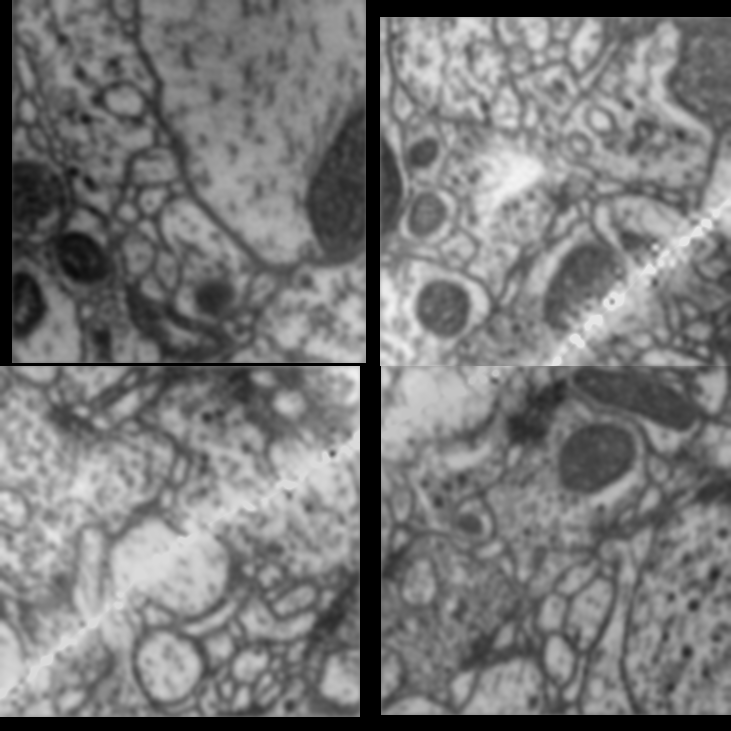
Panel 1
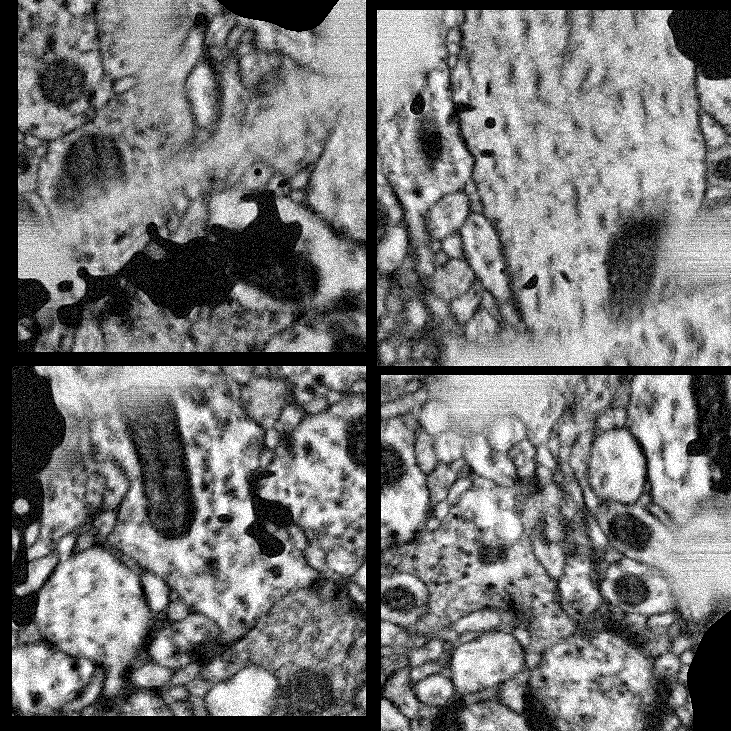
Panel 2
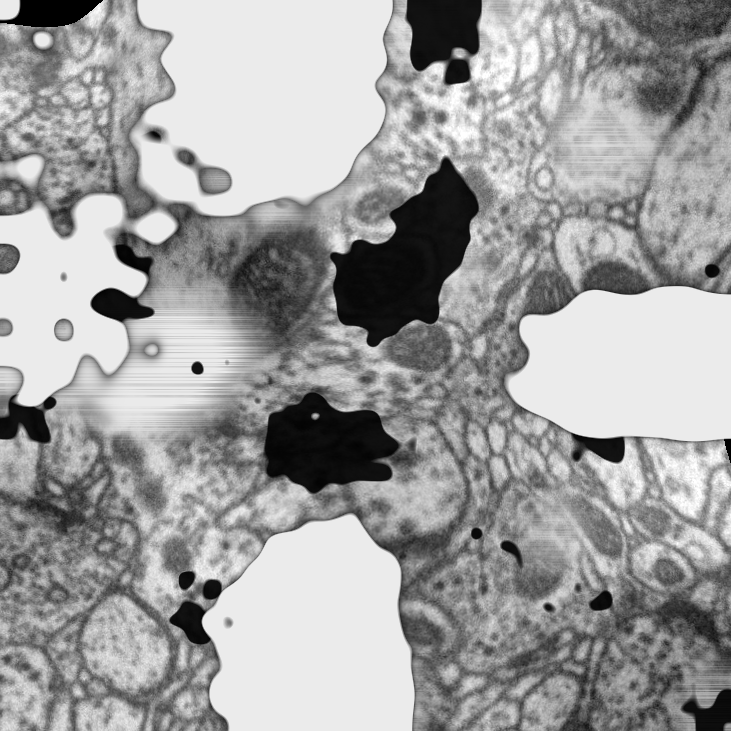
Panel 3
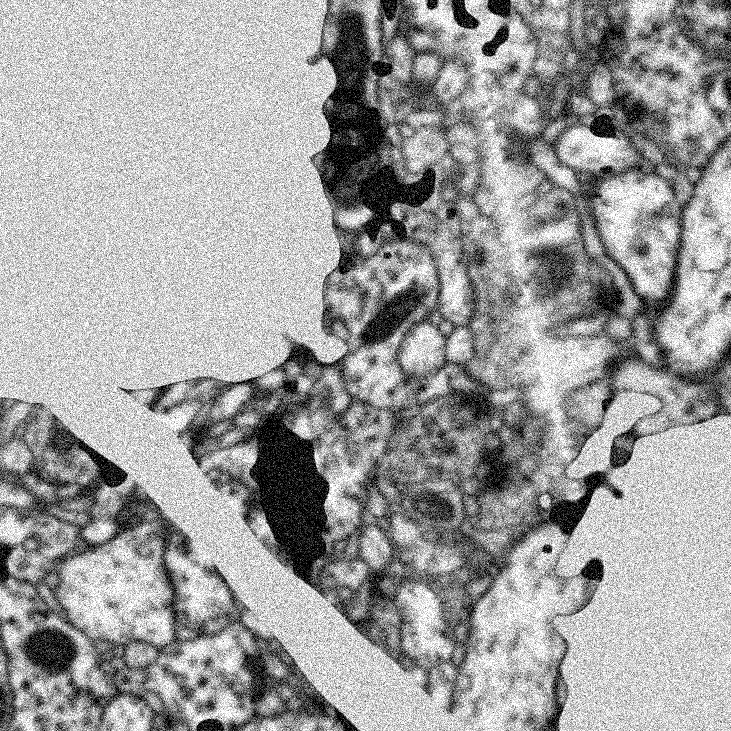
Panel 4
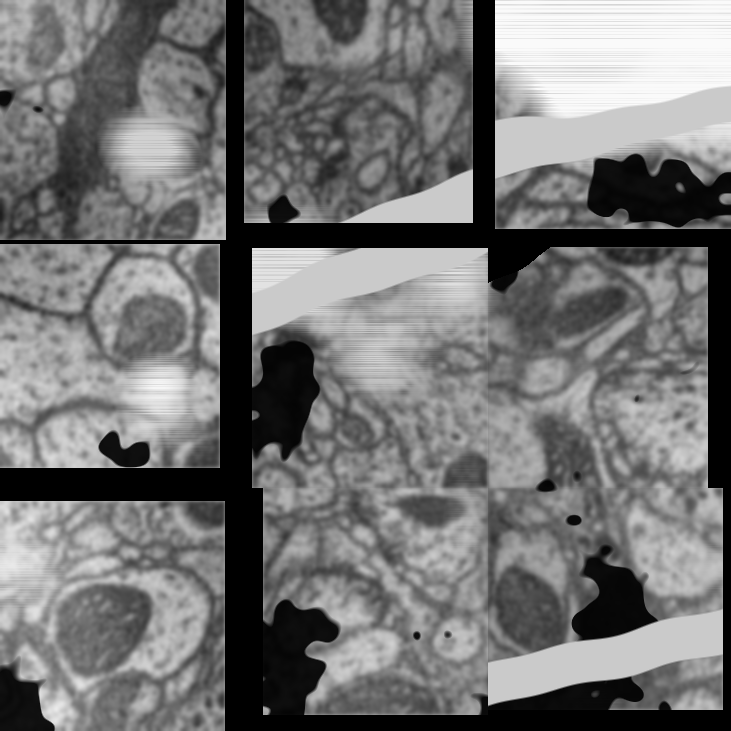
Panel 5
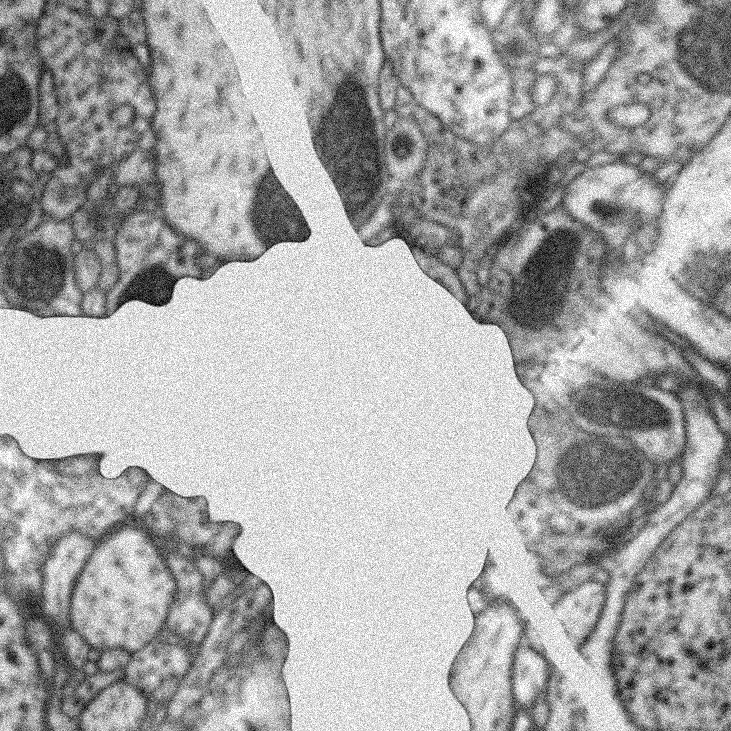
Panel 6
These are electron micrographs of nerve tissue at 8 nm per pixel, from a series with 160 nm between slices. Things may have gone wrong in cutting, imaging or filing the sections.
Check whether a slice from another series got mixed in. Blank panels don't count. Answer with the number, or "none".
5

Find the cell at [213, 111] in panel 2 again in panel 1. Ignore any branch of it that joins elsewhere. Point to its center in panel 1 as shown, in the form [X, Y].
[583, 49]

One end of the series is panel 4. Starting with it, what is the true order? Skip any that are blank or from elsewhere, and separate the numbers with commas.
4, 6, 1, 3, 2

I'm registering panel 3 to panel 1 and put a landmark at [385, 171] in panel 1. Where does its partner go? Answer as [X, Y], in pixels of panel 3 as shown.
[313, 234]

